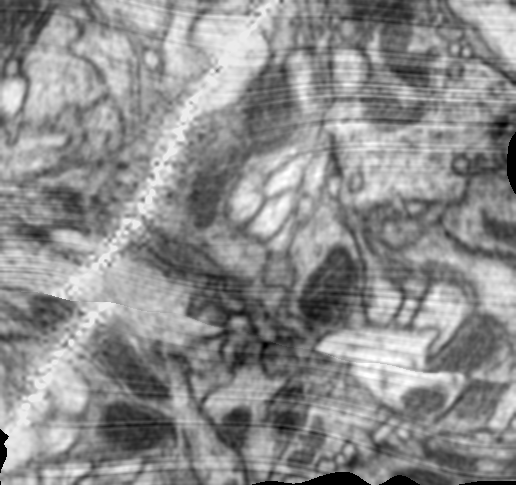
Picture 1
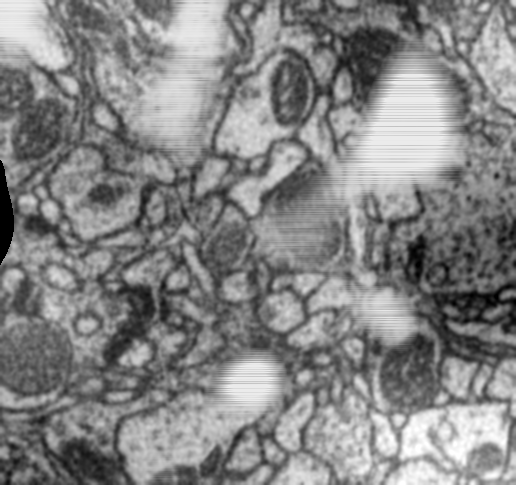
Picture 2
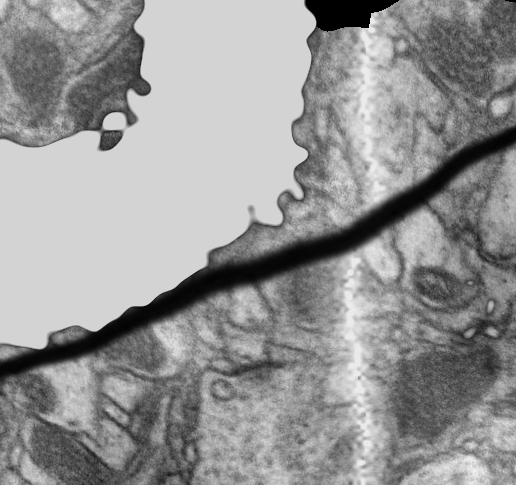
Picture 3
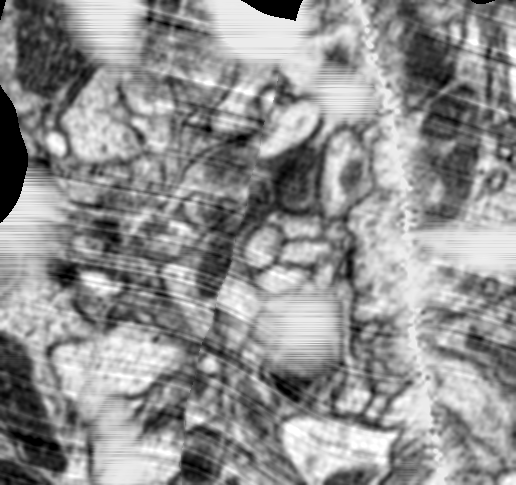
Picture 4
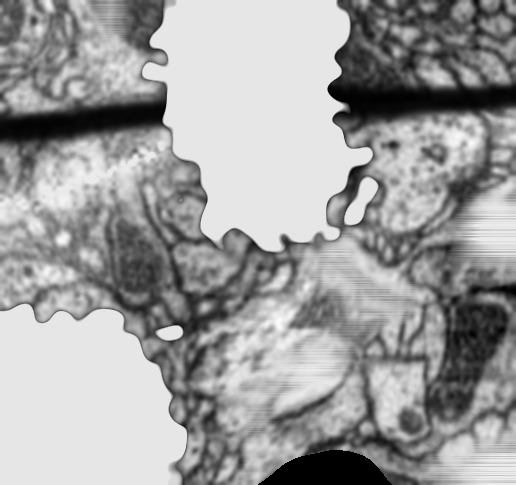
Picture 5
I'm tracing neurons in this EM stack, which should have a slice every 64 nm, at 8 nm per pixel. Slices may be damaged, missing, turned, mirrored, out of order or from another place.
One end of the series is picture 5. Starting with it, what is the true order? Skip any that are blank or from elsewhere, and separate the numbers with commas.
5, 2, 3, 1, 4

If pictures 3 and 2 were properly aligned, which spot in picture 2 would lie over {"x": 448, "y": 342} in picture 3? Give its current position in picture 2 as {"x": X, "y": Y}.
{"x": 348, "y": 81}

